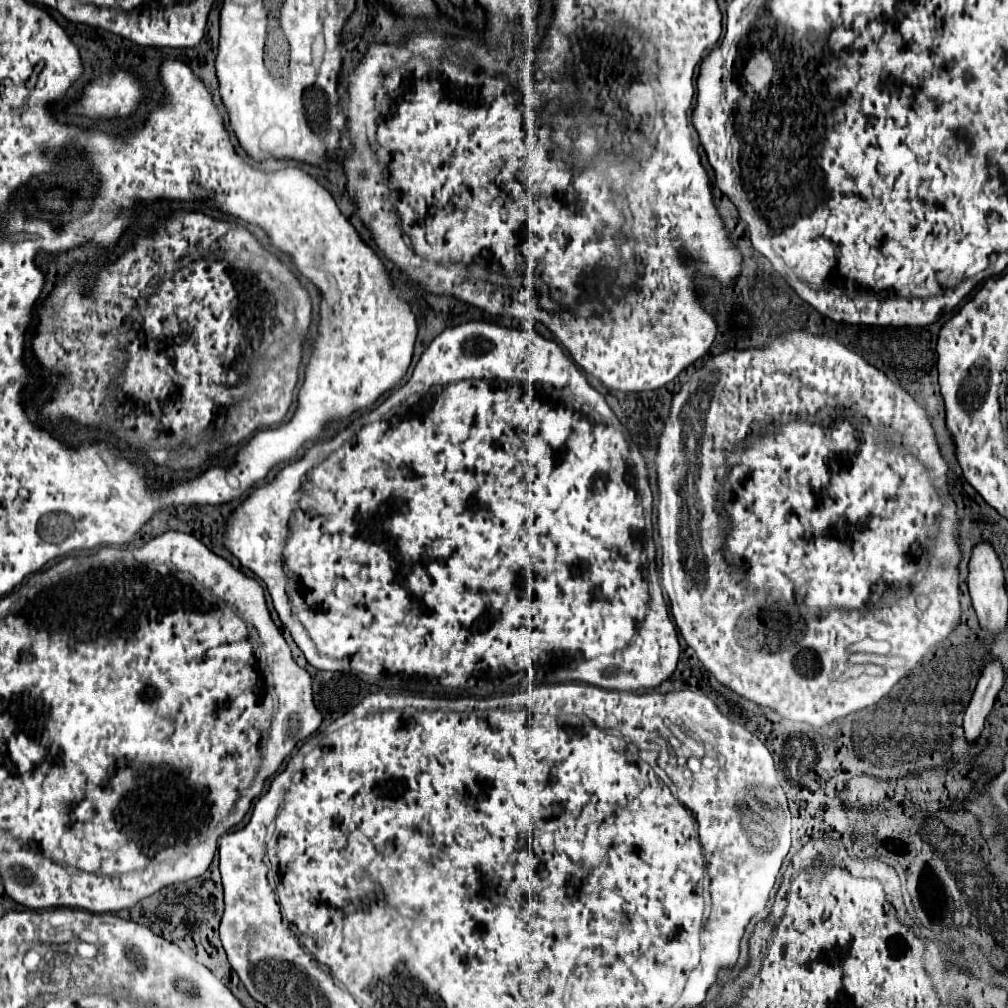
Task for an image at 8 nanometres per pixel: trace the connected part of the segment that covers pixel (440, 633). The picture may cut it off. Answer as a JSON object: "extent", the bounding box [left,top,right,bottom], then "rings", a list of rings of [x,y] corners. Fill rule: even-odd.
{"extent":[224,321,680,699],"rings":[[[470,321],[456,327],[448,327],[438,337],[434,337],[434,341],[422,353],[420,361],[412,371],[410,381],[404,387],[398,387],[374,411],[354,419],[344,429],[344,433],[338,433],[328,441],[320,441],[312,445],[302,459],[288,463],[284,469],[276,473],[276,477],[270,483],[254,489],[230,513],[224,529],[224,545],[242,563],[242,567],[250,569],[268,585],[280,621],[288,627],[294,641],[300,643],[298,647],[308,657],[308,663],[316,669],[344,671],[344,673],[358,671],[364,675],[372,675],[376,679],[386,679],[396,689],[406,689],[412,693],[426,691],[426,695],[430,697],[450,697],[450,699],[454,697],[454,691],[472,691],[472,697],[476,697],[476,691],[492,691],[492,683],[500,683],[500,679],[508,679],[510,691],[514,687],[524,691],[532,685],[550,685],[564,681],[582,681],[602,689],[618,689],[618,691],[654,689],[666,679],[670,679],[670,675],[676,671],[676,663],[680,657],[680,643],[678,643],[678,629],[668,619],[668,607],[658,579],[654,527],[650,519],[652,491],[648,489],[646,461],[640,455],[640,451],[634,447],[634,443],[628,439],[628,435],[624,435],[626,429],[622,431],[620,425],[622,423],[608,407],[604,395],[598,393],[588,383],[584,373],[564,353],[564,349],[558,343],[540,337],[536,331],[506,329],[484,321]],[[410,393],[420,395],[420,401],[404,407]],[[372,421],[384,421],[390,427],[390,431],[388,427],[380,429],[380,433],[370,435],[370,443],[356,443],[354,433],[364,423],[372,423]],[[628,463],[634,479],[632,483],[636,489],[626,479]]]}

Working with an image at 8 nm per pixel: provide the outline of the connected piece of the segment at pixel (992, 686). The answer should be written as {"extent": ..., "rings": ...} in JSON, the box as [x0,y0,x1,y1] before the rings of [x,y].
{"extent":[964,661,1004,745],"rings":[[[998,661],[986,665],[986,669],[978,681],[978,687],[974,691],[974,697],[972,697],[972,701],[966,709],[966,715],[964,715],[966,743],[970,743],[970,745],[978,743],[982,729],[984,729],[984,721],[994,707],[994,701],[996,701],[998,691],[1002,689],[1002,683],[1004,683],[1002,665]]]}

